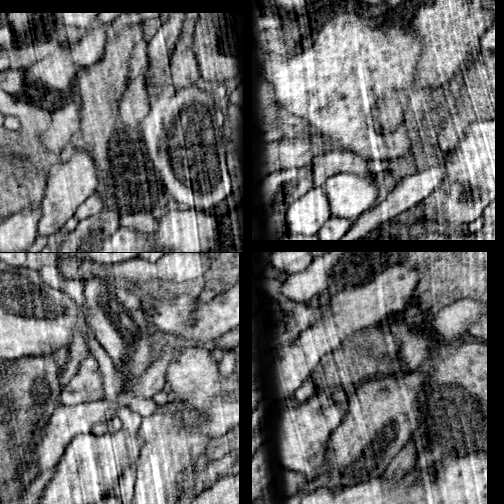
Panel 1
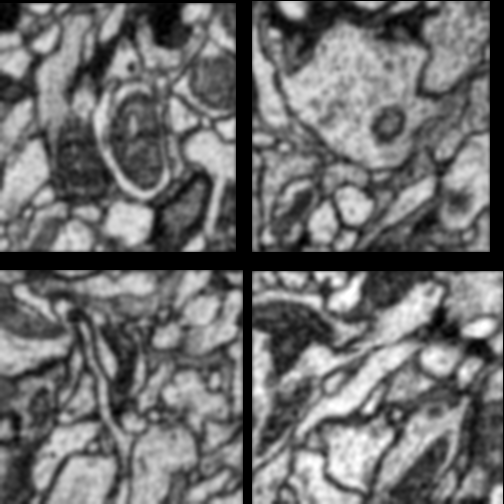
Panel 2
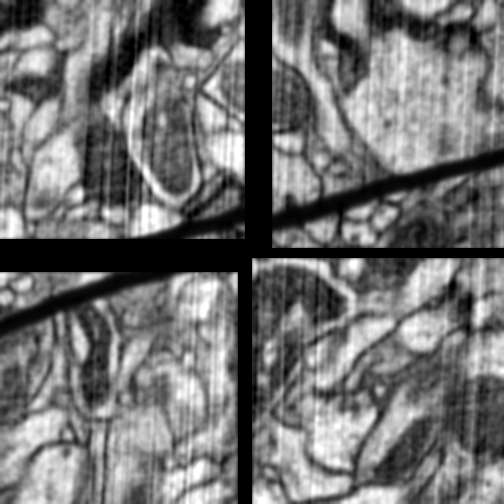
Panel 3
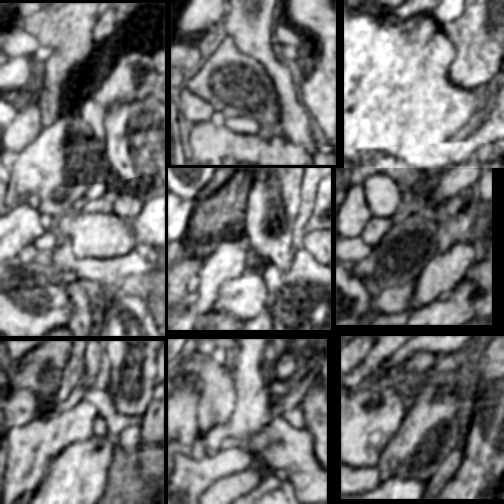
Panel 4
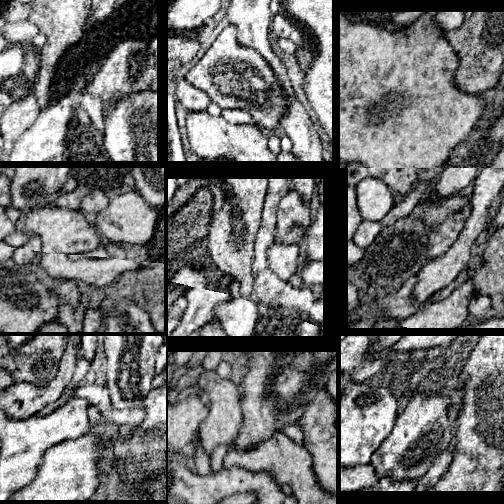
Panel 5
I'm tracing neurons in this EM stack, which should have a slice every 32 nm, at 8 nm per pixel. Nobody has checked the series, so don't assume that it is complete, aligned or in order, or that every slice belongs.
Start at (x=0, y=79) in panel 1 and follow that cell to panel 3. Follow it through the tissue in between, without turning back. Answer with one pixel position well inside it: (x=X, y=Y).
(x=4, y=62)

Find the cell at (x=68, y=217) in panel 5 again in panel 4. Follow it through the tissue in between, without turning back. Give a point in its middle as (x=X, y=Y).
(x=95, y=236)

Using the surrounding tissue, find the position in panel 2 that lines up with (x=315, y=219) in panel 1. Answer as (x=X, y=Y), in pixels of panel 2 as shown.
(x=331, y=228)

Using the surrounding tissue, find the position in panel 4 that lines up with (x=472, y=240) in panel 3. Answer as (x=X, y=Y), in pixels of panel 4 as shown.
(x=463, y=247)

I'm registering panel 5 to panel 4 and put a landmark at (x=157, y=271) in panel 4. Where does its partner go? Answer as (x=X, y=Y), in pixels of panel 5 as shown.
(x=151, y=270)

